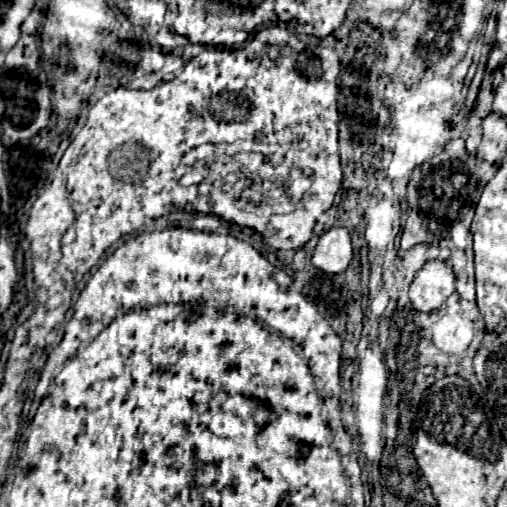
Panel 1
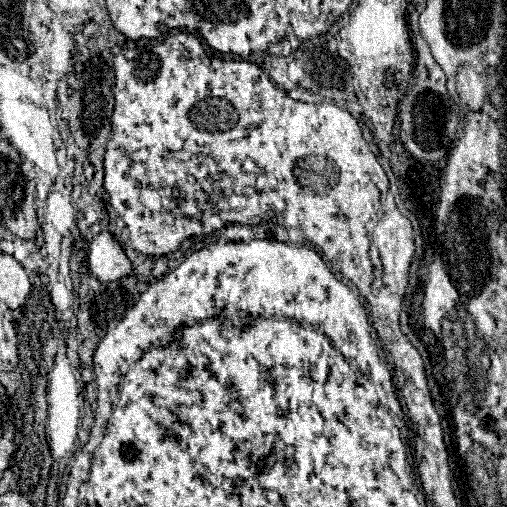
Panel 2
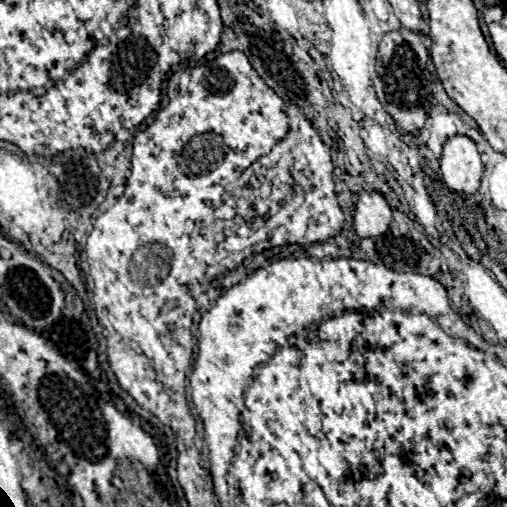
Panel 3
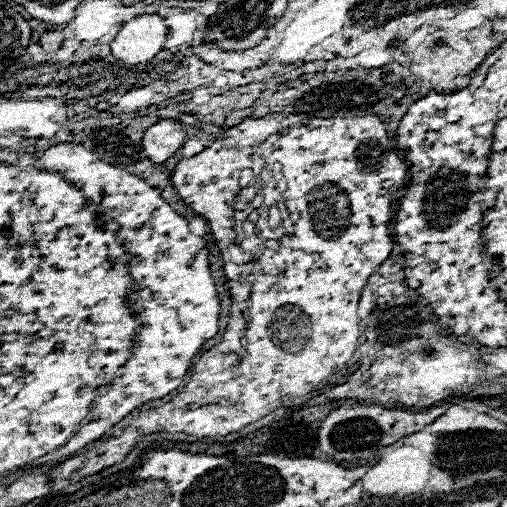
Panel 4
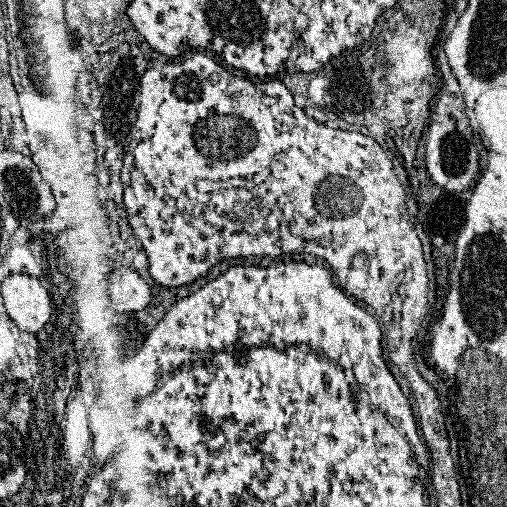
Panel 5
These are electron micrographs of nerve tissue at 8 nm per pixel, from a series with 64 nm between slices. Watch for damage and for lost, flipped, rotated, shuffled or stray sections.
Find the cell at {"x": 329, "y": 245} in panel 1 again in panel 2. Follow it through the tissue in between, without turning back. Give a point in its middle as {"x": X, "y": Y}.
{"x": 108, "y": 263}

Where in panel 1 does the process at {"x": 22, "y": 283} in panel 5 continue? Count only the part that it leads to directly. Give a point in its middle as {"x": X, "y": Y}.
{"x": 433, "y": 284}

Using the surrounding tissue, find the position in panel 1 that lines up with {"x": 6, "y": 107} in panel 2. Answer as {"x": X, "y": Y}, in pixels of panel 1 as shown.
{"x": 446, "y": 111}

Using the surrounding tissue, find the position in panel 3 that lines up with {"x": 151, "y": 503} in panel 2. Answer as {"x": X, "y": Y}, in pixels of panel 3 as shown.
{"x": 477, "y": 432}

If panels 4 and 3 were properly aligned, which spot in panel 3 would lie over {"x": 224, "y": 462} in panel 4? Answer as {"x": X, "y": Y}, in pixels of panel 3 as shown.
{"x": 105, "y": 404}

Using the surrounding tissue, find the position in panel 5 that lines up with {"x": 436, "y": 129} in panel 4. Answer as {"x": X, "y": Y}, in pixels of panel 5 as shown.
{"x": 172, "y": 16}

